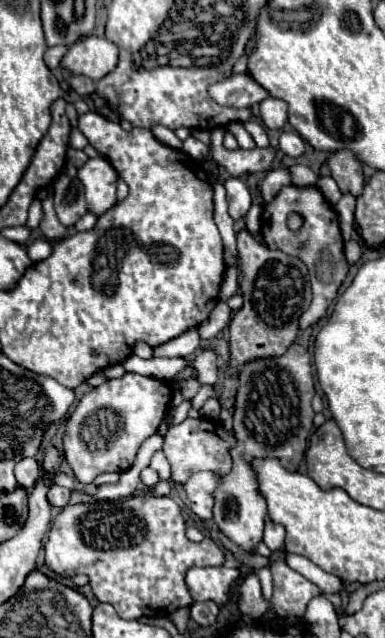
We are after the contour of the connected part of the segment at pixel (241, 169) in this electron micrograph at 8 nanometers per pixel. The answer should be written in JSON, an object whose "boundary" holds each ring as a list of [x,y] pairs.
{"boundary":[[[217,128],[211,132],[211,156],[213,160],[223,166],[231,176],[243,176],[253,172],[265,172],[271,168],[275,150],[269,148],[255,148],[255,150],[227,150],[223,146],[223,130]]]}

